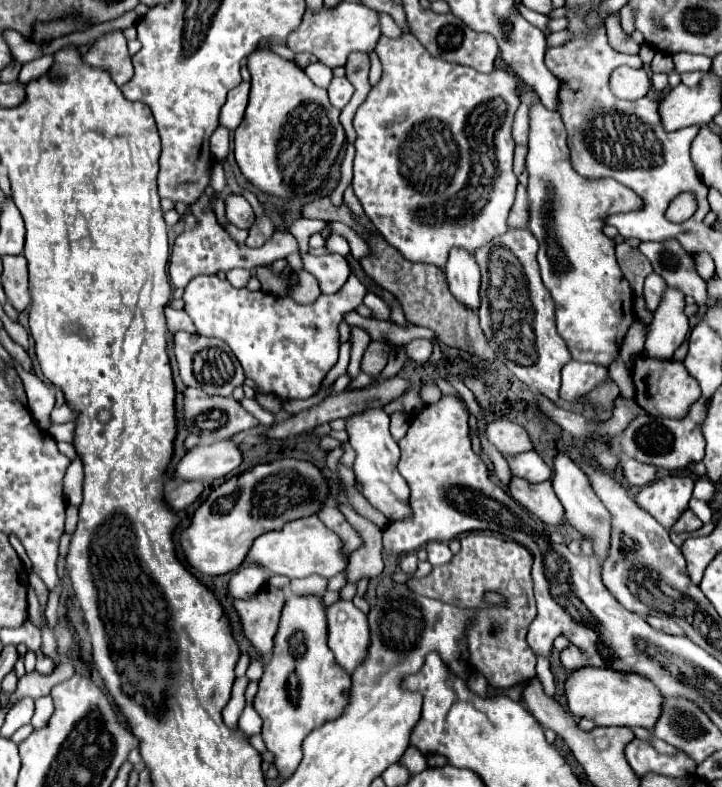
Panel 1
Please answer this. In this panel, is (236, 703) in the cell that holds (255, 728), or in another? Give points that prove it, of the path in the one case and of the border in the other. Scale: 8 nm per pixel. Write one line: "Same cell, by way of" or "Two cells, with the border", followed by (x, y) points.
Two cells, with the border (239, 730), (239, 719), (243, 714), (246, 704)

